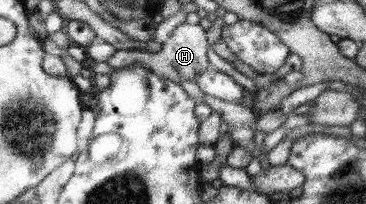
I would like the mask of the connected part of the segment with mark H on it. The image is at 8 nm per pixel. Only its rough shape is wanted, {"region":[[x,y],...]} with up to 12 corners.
{"region":[[184,23],[158,53],[117,50],[113,70],[140,64],[180,84],[210,69],[207,32]]}

